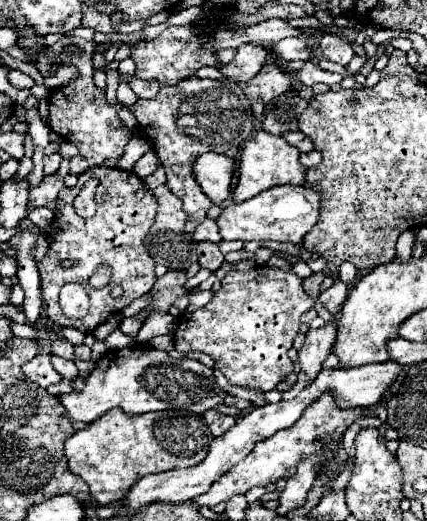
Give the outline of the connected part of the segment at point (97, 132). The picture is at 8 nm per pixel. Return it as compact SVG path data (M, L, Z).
M86 41L84 55L82 55L82 59L78 59L80 77L60 89L54 89L48 99L50 129L54 133L58 133L62 139L80 147L80 153L70 159L70 173L72 175L80 175L88 167L102 165L104 159L120 159L126 143L132 137L130 131L118 119L118 111L122 109L122 105L120 103L110 105L106 101L106 93L100 91L92 81L92 75L94 75L94 67L92 67L92 59L90 59L92 53L94 53L94 41Z

